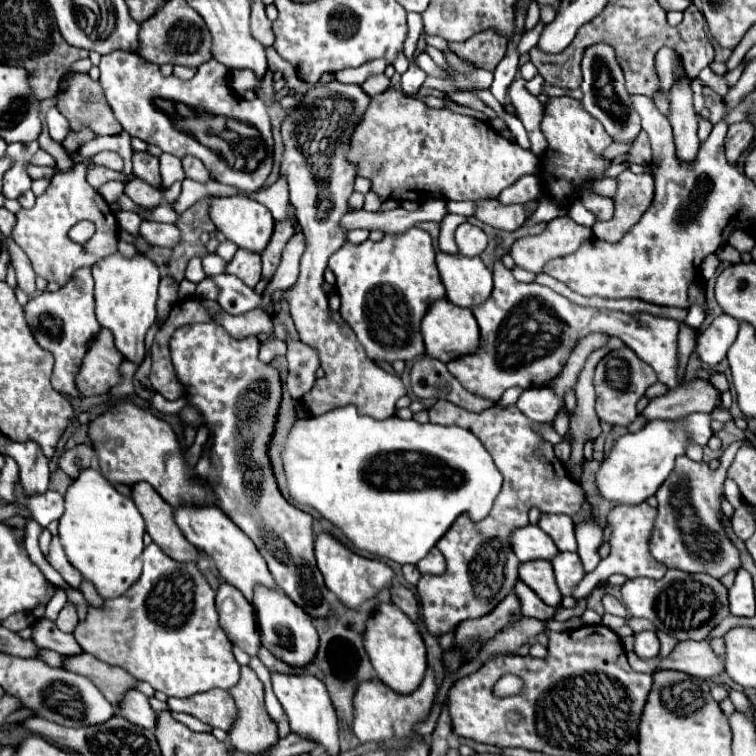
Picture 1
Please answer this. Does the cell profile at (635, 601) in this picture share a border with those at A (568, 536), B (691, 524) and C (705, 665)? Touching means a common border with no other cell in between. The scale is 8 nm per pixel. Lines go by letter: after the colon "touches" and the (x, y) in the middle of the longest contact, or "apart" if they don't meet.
A: apart
B: touches (695, 572)
C: touches (691, 640)

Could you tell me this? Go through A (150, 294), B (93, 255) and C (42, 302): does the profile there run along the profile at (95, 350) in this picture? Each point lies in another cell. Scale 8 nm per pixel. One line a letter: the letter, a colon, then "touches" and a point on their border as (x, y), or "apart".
A: touches (113, 341)
B: apart
C: touches (81, 361)

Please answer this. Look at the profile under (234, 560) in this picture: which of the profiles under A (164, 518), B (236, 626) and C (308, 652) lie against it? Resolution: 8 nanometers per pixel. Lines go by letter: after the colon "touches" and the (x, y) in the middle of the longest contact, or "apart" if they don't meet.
A: touches (182, 532)
B: touches (236, 588)
C: touches (262, 585)

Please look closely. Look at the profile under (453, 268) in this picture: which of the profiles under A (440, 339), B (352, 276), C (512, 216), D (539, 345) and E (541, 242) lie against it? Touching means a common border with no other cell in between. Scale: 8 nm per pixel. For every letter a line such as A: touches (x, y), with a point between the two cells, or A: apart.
A: touches (456, 304)
B: touches (439, 275)
C: apart
D: touches (490, 292)
E: apart

